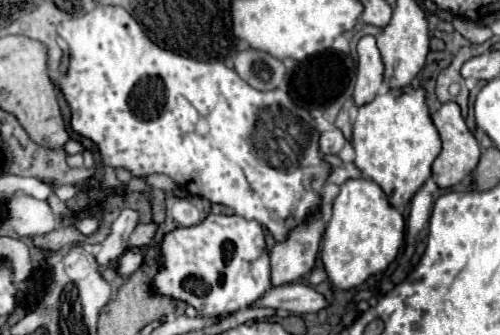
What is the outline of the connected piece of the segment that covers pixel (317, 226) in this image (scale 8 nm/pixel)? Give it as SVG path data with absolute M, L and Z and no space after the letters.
M317 213L293 229L285 241L275 243L271 251L271 287L293 283L313 269L323 231L325 223Z

